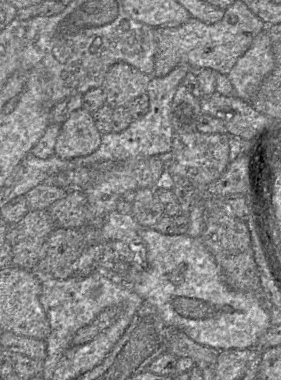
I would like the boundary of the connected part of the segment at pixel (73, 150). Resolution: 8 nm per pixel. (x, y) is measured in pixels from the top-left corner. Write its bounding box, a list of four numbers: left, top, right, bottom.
[54,108,101,160]

